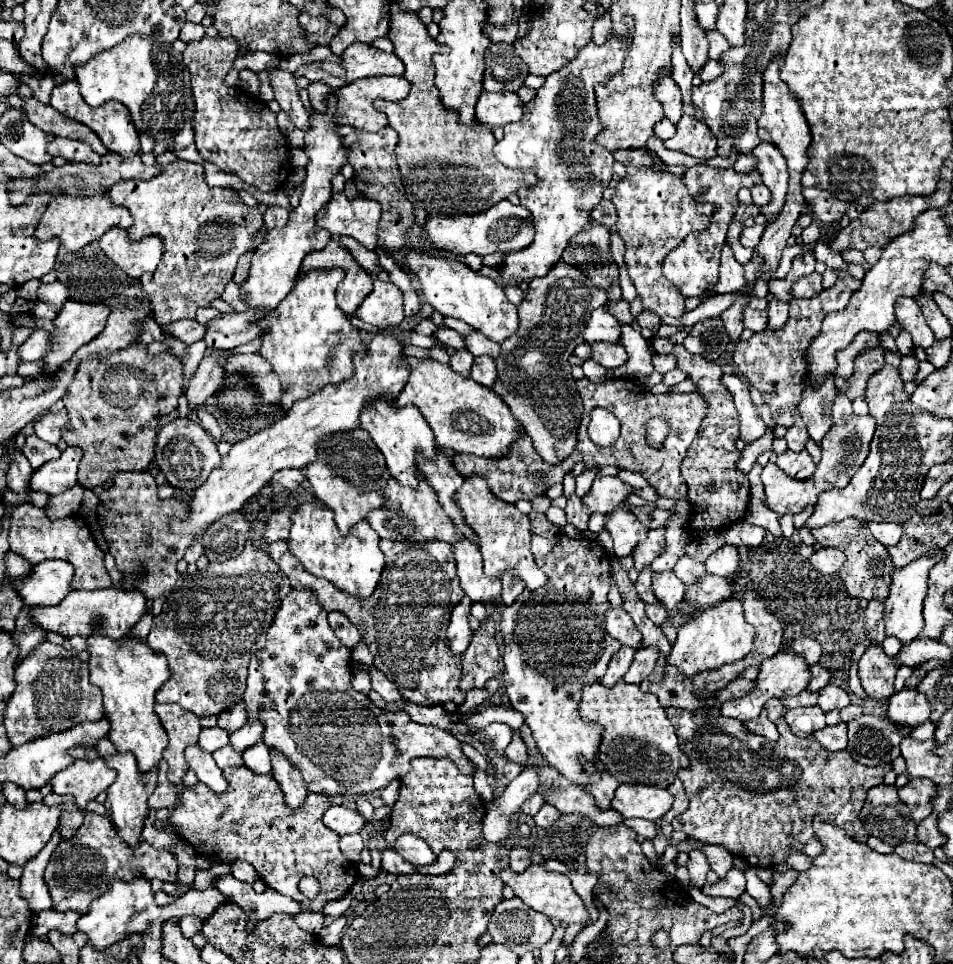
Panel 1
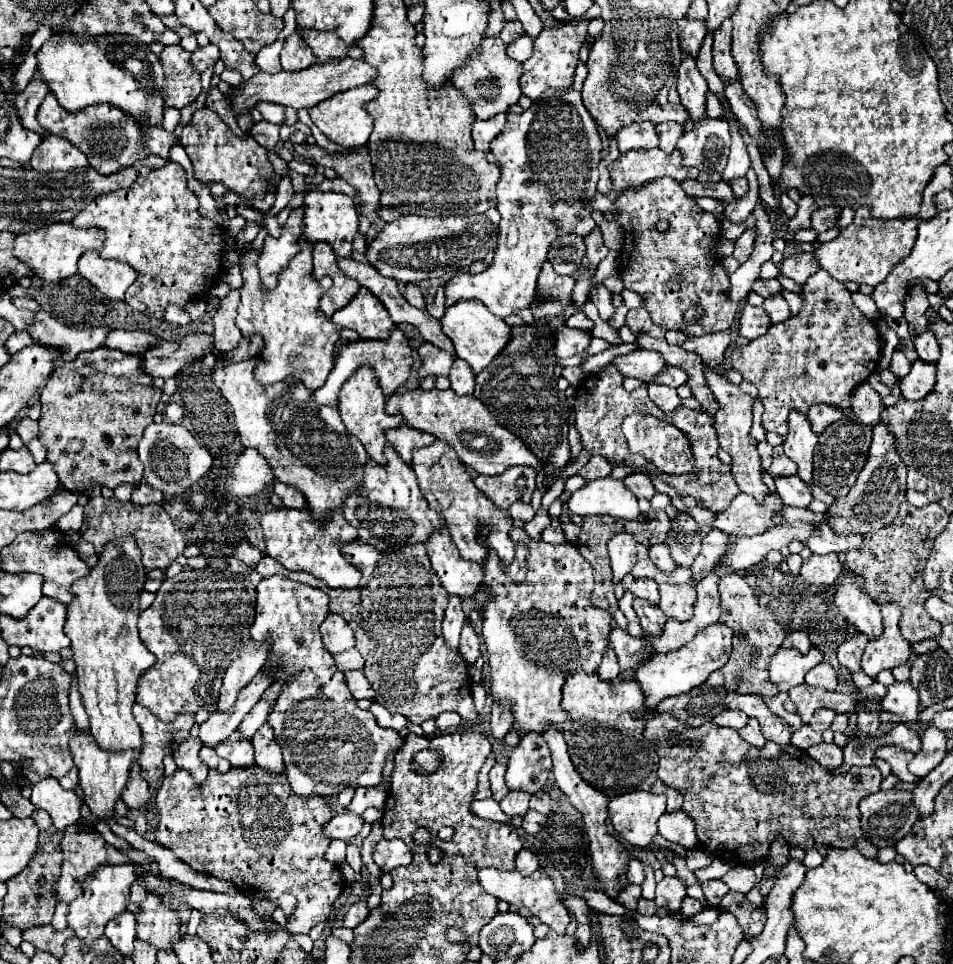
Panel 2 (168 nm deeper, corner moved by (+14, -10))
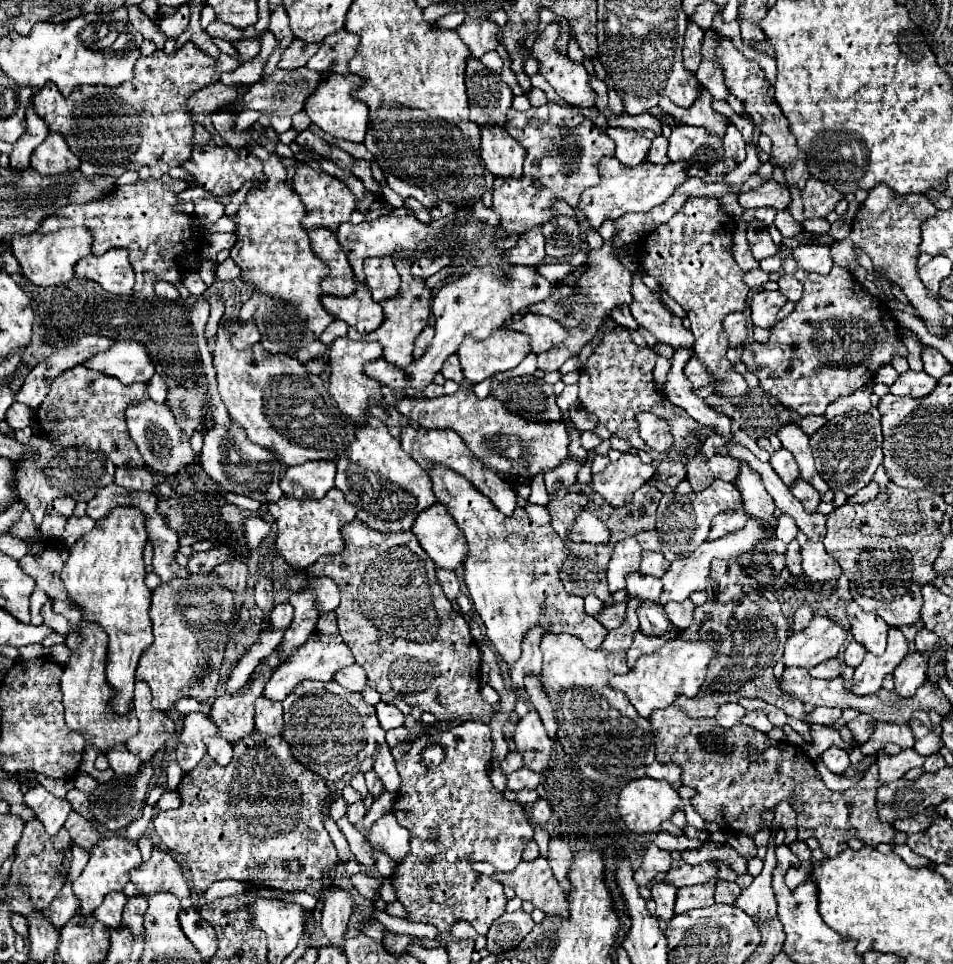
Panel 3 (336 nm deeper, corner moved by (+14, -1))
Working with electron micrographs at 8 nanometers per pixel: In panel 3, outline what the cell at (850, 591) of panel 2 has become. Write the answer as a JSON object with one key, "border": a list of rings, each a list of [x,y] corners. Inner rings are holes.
{"border":[[[848,603],[848,619],[852,637],[874,655],[882,655],[886,649],[888,625],[880,615],[864,613],[856,603]]]}

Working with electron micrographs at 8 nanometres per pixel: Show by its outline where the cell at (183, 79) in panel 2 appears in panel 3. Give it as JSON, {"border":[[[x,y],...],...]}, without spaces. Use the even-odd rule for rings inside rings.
{"border":[[[186,43],[176,53],[156,51],[148,57],[140,57],[134,72],[138,77],[118,87],[86,85],[74,89],[70,93],[70,97],[74,97],[72,103],[70,97],[58,93],[56,85],[50,85],[50,91],[38,91],[32,97],[34,113],[46,121],[50,131],[62,133],[70,151],[78,155],[80,171],[86,179],[116,179],[124,171],[140,169],[144,165],[150,167],[152,177],[158,179],[172,167],[188,161],[194,151],[194,123],[186,113],[186,101],[194,91],[220,81],[216,59],[196,49],[194,43]],[[114,109],[122,109],[122,113],[114,113]]]}

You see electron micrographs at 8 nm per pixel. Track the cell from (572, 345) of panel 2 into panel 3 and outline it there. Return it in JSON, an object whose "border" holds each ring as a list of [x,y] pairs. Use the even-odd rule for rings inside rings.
{"border":[[[526,313],[522,317],[522,321],[512,321],[512,323],[508,323],[508,327],[530,335],[534,353],[548,351],[550,347],[562,343],[568,335],[566,329],[560,323],[556,323],[554,319],[544,317],[544,315],[534,315],[534,313]]]}

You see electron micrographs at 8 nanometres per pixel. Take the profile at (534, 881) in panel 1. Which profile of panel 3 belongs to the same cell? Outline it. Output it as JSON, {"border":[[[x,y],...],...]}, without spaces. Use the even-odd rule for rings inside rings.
{"border":[[[538,857],[536,861],[530,863],[522,861],[514,871],[508,873],[496,871],[488,863],[474,863],[474,869],[478,873],[494,877],[502,885],[512,887],[522,901],[530,901],[534,907],[542,909],[544,913],[550,915],[568,913],[566,893],[560,889],[556,877],[550,873],[550,865],[544,857]]]}

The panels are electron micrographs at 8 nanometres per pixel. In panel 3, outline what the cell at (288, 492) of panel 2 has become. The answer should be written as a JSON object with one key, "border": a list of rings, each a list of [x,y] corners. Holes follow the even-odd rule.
{"border":[[[306,461],[304,465],[288,467],[282,477],[282,491],[296,499],[320,499],[334,487],[336,465],[332,461]]]}

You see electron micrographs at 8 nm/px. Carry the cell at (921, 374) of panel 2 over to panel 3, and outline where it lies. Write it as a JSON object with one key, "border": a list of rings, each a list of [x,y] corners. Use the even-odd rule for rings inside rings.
{"border":[[[906,371],[890,387],[890,393],[892,395],[898,395],[898,397],[920,399],[920,397],[930,395],[934,387],[936,387],[936,381],[926,371],[918,371],[918,373],[916,371]]]}

